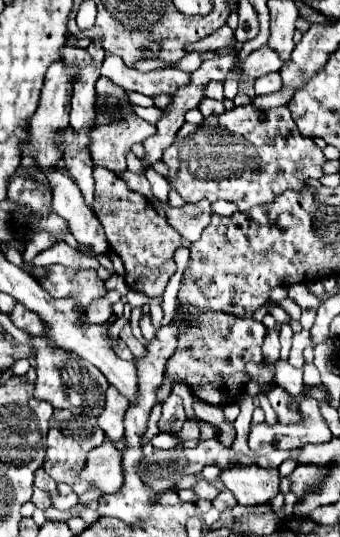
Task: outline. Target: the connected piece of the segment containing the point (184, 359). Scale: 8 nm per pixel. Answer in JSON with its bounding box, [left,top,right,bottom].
[157,304,267,404]

